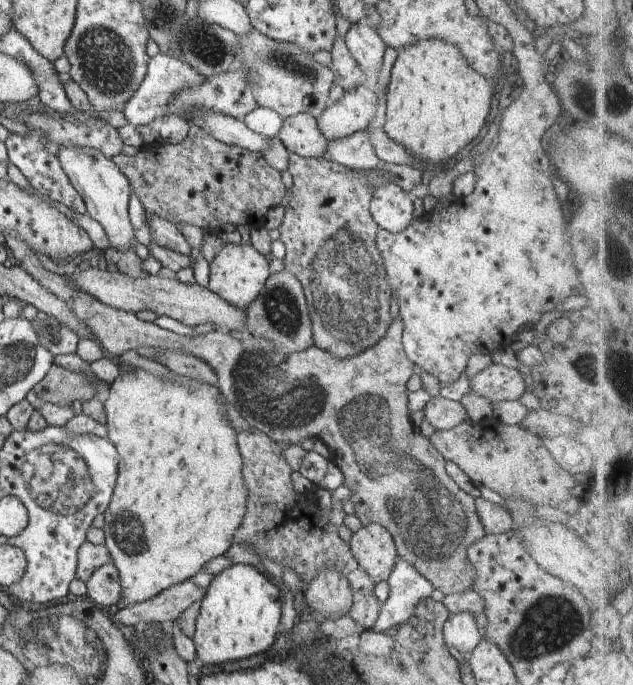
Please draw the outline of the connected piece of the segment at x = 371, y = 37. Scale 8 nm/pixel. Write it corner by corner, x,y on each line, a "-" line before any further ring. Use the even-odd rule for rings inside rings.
354,24
345,40
358,66
364,70
382,66
386,44
373,24

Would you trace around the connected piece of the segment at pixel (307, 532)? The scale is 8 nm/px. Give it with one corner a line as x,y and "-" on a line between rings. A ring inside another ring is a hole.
240,432
237,434
237,444
240,456
242,456
243,476
249,492
247,512
244,515
242,525
234,532
232,544
251,547
255,554
264,561
268,559
277,562
283,568
294,568
296,575
303,581
305,587
315,580
321,571
336,571
342,574
350,584
353,593
353,604
348,616
356,623
370,630
378,619
382,604
375,596
375,583
369,575
356,563
352,557
349,544
340,539
337,528
331,524
329,515
322,515
319,504
313,492
302,494
295,492
291,480
292,470
284,456
284,450
275,441
272,441
265,433

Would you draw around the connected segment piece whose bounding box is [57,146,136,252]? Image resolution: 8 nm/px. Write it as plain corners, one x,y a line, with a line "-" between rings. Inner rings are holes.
60,146
57,156
66,172
74,189
82,196
88,216
104,228
110,243
110,247
119,248
122,251
132,247
136,238
134,228
129,218
129,199
133,191
130,188
128,178
120,171
120,168
104,156
103,152
96,148
78,148
78,146

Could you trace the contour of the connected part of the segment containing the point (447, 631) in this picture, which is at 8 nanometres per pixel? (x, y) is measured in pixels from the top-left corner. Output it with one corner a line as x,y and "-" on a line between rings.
466,612
450,613
443,627
443,640
448,647
455,648
464,657
470,656
482,640
474,615

